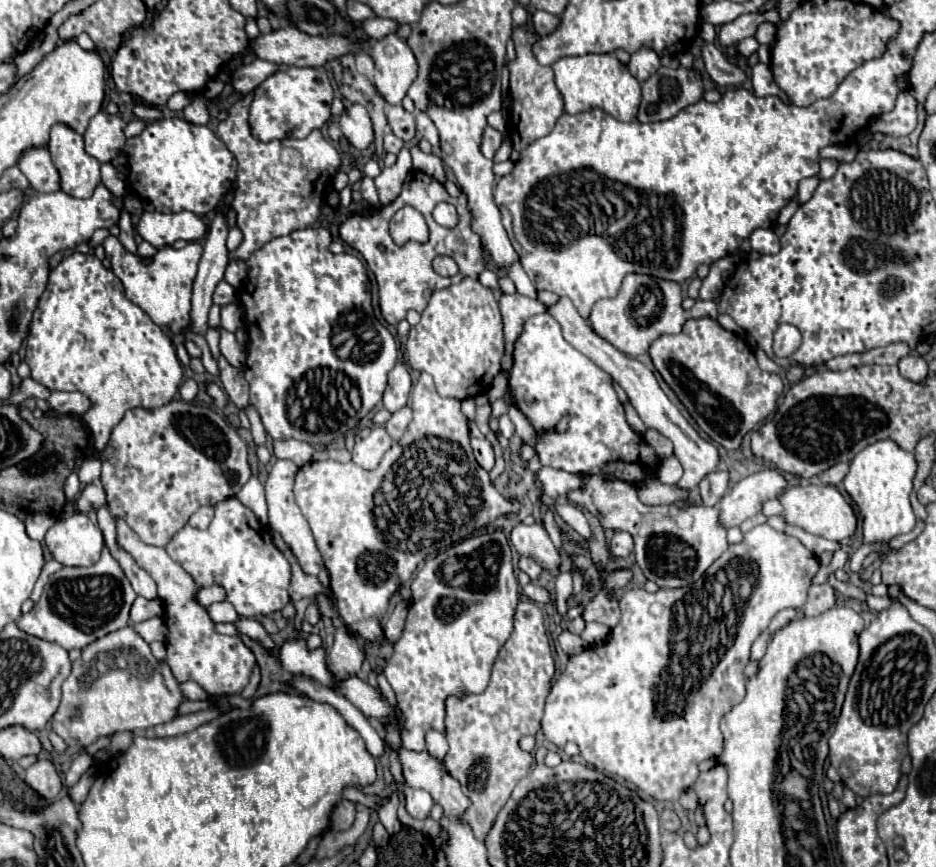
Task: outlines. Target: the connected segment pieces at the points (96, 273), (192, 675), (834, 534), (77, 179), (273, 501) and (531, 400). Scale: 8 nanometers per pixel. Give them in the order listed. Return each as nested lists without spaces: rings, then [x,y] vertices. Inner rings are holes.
[[[80,252],[66,256],[54,270],[50,270],[46,290],[40,296],[38,308],[34,310],[26,340],[26,362],[36,382],[48,386],[50,390],[78,390],[94,402],[94,408],[90,408],[82,420],[90,428],[94,448],[98,452],[108,444],[114,426],[128,410],[168,404],[182,384],[182,366],[164,330],[156,326],[136,304],[126,300],[122,282],[110,270],[106,270],[94,254]]]
[[[116,520],[116,534],[118,534],[118,546],[128,552],[140,568],[144,568],[154,582],[158,584],[158,596],[166,604],[166,626],[170,630],[166,638],[168,648],[168,666],[176,680],[186,682],[194,680],[198,682],[208,694],[240,694],[242,688],[250,682],[252,670],[254,670],[254,654],[244,646],[244,642],[238,636],[222,636],[214,632],[214,624],[200,604],[196,604],[196,584],[190,580],[186,570],[176,564],[164,548],[156,548],[150,544],[144,544],[138,534],[122,520]]]
[[[806,484],[806,486],[790,486],[780,496],[780,502],[784,506],[782,518],[792,524],[800,526],[810,534],[824,536],[828,540],[844,540],[852,538],[858,526],[858,518],[854,514],[854,508],[850,502],[838,492],[836,486],[824,486],[824,484]]]
[[[64,124],[50,130],[48,150],[60,172],[60,190],[76,198],[90,198],[100,182],[100,162],[86,154],[84,138]]]
[[[276,460],[272,464],[272,470],[268,474],[268,480],[266,480],[266,500],[268,500],[268,524],[272,530],[278,530],[284,538],[284,542],[290,546],[290,550],[294,552],[294,556],[298,558],[302,570],[310,576],[318,576],[318,572],[322,570],[322,556],[314,544],[314,538],[312,538],[312,532],[310,532],[310,526],[306,522],[306,518],[302,516],[298,504],[294,502],[294,492],[292,492],[292,486],[294,486],[294,476],[298,472],[298,466],[292,462],[292,460]]]
[[[544,312],[524,322],[524,332],[514,344],[514,364],[508,372],[508,384],[514,404],[542,436],[536,444],[536,454],[544,466],[582,474],[614,474],[632,484],[656,474],[658,460],[644,438],[628,426],[612,376],[572,348],[562,338],[560,324],[550,314]],[[562,416],[570,416],[566,434],[554,430]]]

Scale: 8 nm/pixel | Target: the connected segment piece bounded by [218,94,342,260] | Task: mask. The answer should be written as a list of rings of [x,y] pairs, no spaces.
[[[252,94],[240,98],[228,110],[228,118],[218,124],[218,136],[238,160],[238,186],[232,208],[244,240],[230,252],[230,260],[248,260],[254,250],[262,248],[272,238],[312,226],[322,214],[324,198],[318,192],[330,188],[330,182],[342,164],[340,152],[320,130],[310,132],[302,140],[274,140],[264,144],[254,138],[248,126],[250,100]]]

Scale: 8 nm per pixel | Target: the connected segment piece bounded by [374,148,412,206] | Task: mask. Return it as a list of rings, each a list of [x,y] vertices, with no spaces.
[[[402,148],[402,152],[398,154],[398,162],[392,168],[384,168],[380,172],[380,176],[374,178],[378,194],[380,194],[380,204],[390,204],[400,196],[404,178],[408,176],[408,172],[412,170],[412,160],[410,160],[410,152],[408,148]]]

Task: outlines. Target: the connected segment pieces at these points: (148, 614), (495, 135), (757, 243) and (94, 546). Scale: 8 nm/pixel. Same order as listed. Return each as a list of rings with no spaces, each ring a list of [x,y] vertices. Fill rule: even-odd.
[[[138,596],[136,602],[132,604],[130,620],[132,620],[134,624],[138,624],[138,622],[144,622],[144,620],[148,620],[148,618],[162,616],[162,614],[164,614],[164,604],[162,604],[160,598],[152,598],[152,600],[148,600],[148,598]]]
[[[486,126],[484,134],[482,134],[480,150],[482,150],[482,154],[484,154],[488,160],[492,160],[492,158],[494,158],[494,152],[500,148],[502,138],[504,138],[504,132],[498,132],[498,130],[494,130],[494,128]]]
[[[754,230],[750,236],[750,248],[760,254],[778,254],[780,240],[772,230]]]
[[[82,512],[56,522],[44,540],[54,560],[64,566],[92,566],[102,552],[102,532]]]

